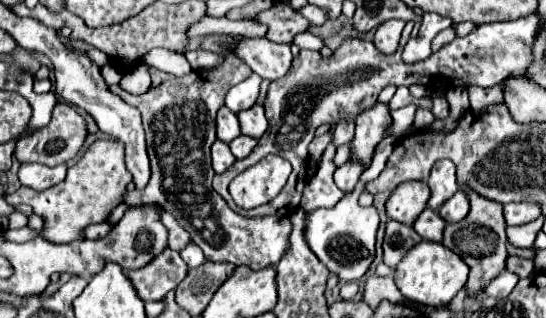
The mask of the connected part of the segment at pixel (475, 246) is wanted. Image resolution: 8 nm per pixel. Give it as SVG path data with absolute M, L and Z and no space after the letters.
M469 192L469 200L471 200L471 212L467 214L467 218L457 224L445 226L443 246L447 246L453 252L459 252L459 256L471 268L465 290L467 290L467 296L475 296L505 270L507 236L505 236L505 220L503 220L501 204L491 202L483 196L477 196L475 192Z

